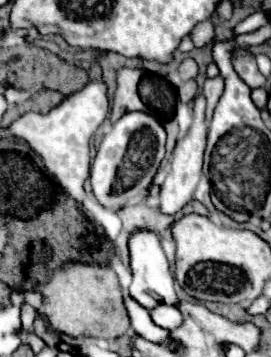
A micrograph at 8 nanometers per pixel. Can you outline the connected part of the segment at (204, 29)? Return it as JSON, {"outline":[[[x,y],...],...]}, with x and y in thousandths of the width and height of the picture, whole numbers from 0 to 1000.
{"outline":[[[775,53],[745,59],[745,64],[723,70],[723,81],[708,87],[708,115],[716,115],[723,132],[768,126],[768,120],[782,120],[782,109],[790,109],[790,76],[782,76]]]}

